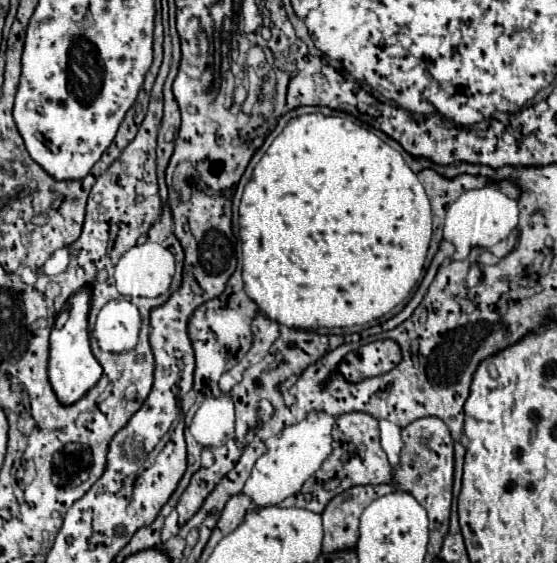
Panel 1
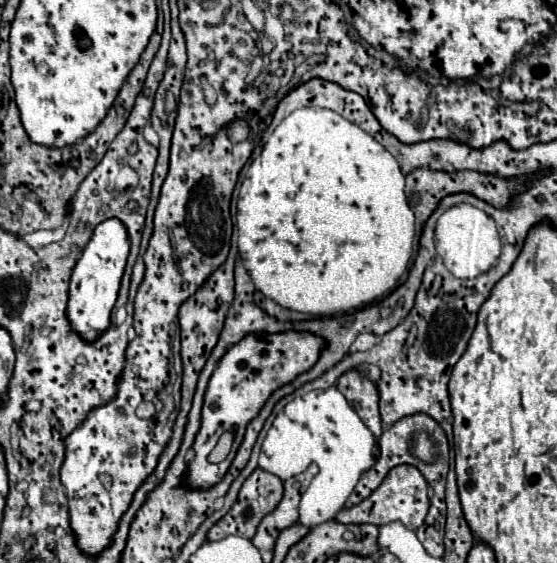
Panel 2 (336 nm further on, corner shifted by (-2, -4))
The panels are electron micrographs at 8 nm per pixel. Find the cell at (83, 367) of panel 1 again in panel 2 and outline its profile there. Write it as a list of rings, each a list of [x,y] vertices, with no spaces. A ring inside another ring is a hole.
[[[119,218],[103,220],[95,230],[91,240],[87,242],[85,250],[81,252],[73,274],[71,274],[71,288],[69,288],[69,308],[67,316],[77,334],[81,334],[87,342],[97,340],[101,332],[109,326],[109,314],[117,300],[121,276],[125,270],[125,262],[129,256],[129,236],[127,228]]]

